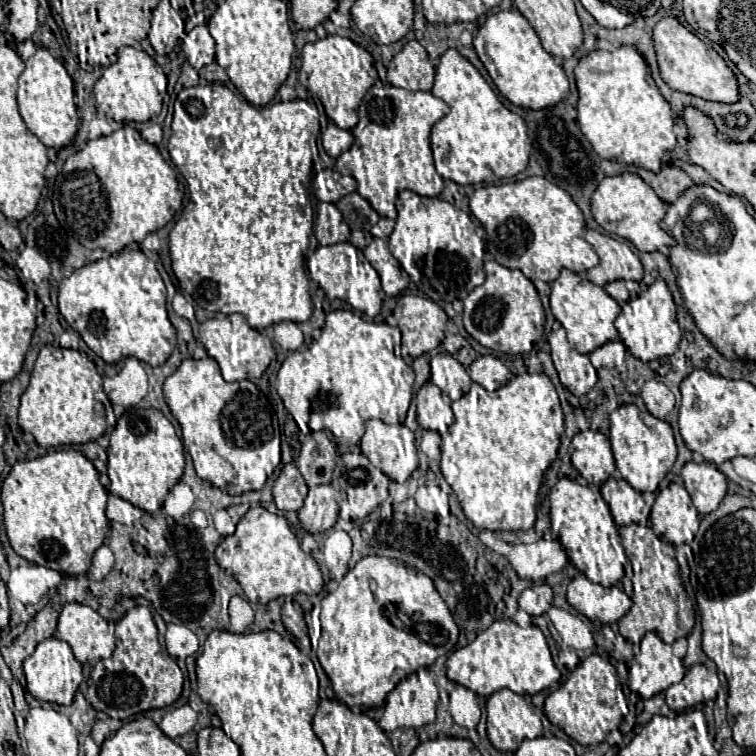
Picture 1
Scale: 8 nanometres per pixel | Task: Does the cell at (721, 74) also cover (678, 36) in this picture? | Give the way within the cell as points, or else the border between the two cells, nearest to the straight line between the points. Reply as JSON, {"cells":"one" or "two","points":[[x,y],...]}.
{"cells":"one","points":[[689,47],[681,36]]}

